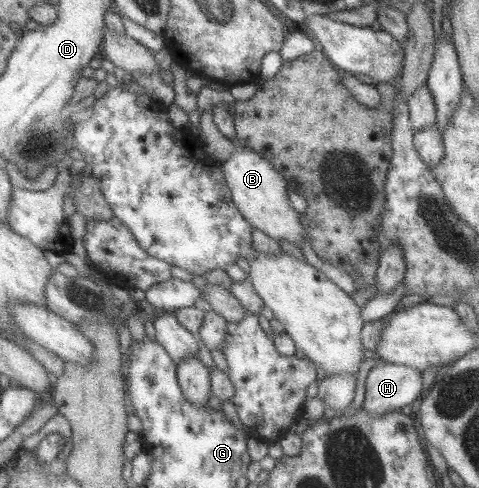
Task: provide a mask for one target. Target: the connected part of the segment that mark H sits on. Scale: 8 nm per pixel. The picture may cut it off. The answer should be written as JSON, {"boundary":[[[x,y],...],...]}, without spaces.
{"boundary":[[[373,363],[365,378],[365,398],[361,410],[377,417],[411,405],[421,394],[421,375],[415,368]]]}

